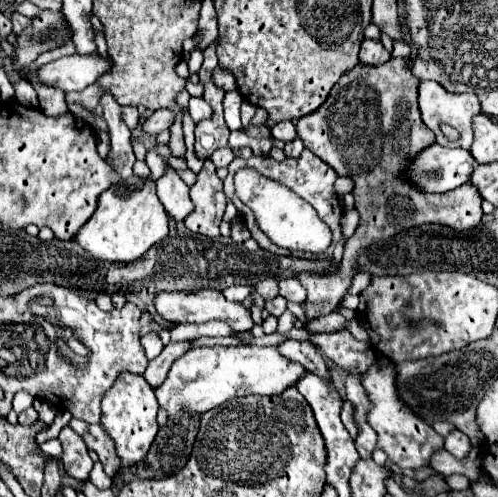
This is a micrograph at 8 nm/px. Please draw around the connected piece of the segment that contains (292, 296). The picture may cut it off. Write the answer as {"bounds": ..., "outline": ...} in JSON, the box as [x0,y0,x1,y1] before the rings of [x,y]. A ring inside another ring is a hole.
{"bounds":[280,277,306,303],"outline":[[[296,277],[280,279],[280,295],[286,301],[294,301],[294,303],[304,303],[306,301],[306,289],[302,287],[302,283]]]}

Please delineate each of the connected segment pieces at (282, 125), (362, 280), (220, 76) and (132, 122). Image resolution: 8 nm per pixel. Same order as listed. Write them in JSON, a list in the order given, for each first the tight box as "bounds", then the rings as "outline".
[{"bounds":[272,121,296,143],"outline":[[[280,121],[280,123],[272,129],[272,137],[274,137],[274,139],[280,139],[280,141],[284,141],[284,143],[294,141],[294,137],[296,137],[294,123],[292,123],[292,121]]]},{"bounds":[347,275,370,295],"outline":[[[356,275],[356,277],[352,279],[347,294],[359,295],[366,288],[366,285],[368,285],[368,281],[370,281],[370,275]]]},{"bounds":[212,65,237,92],"outline":[[[219,65],[213,71],[212,79],[215,85],[222,88],[225,92],[230,92],[237,88],[233,74]]]},{"bounds":[122,107,140,129],"outline":[[[122,107],[122,119],[128,125],[128,129],[134,129],[138,125],[138,121],[140,121],[138,109],[136,107]]]}]

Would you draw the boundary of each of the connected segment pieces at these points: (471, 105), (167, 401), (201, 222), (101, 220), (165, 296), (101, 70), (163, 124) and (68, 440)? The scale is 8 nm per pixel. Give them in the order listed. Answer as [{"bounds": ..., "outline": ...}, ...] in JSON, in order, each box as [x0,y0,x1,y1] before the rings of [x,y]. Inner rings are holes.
[{"bounds":[418,81,480,149],"outline":[[[422,81],[418,93],[420,93],[418,101],[420,101],[420,111],[422,111],[422,121],[424,121],[424,125],[426,125],[430,131],[434,131],[436,143],[440,143],[440,145],[444,145],[444,147],[470,149],[470,143],[472,143],[472,139],[474,139],[470,119],[480,113],[480,101],[478,101],[478,97],[474,97],[474,93],[462,93],[462,95],[450,93],[450,91],[446,91],[444,87],[440,87],[440,83],[436,83],[436,81]],[[442,121],[446,121],[450,127],[454,127],[454,129],[460,133],[460,137],[458,137],[456,141],[448,141],[448,139],[442,135],[442,131],[440,131],[440,123],[442,123]]]},{"bounds":[156,347,306,415],"outline":[[[202,347],[184,353],[174,361],[164,383],[156,389],[156,399],[160,407],[174,415],[178,411],[186,413],[206,413],[232,397],[244,395],[280,395],[288,387],[294,387],[306,375],[304,365],[294,363],[280,355],[276,347]]]},{"bounds":[184,161,228,239],"outline":[[[204,161],[202,171],[198,173],[198,181],[190,189],[190,199],[194,203],[194,213],[186,217],[184,225],[194,233],[218,239],[218,227],[222,223],[228,199],[222,191],[222,179],[216,175],[216,167],[212,161]]]},{"bounds":[78,177,168,263],"outline":[[[128,177],[106,189],[98,199],[98,209],[78,233],[80,243],[92,257],[100,261],[130,263],[140,259],[154,243],[168,235],[168,215],[156,197],[156,183],[152,179]]]},{"bounds":[156,289,254,331],"outline":[[[200,289],[194,295],[184,293],[160,293],[156,297],[156,311],[176,323],[204,323],[212,319],[226,321],[234,331],[250,331],[254,321],[250,309],[242,303],[230,303],[220,291]]]},{"bounds":[40,53,112,91],"outline":[[[100,53],[94,55],[70,55],[56,59],[52,63],[46,63],[40,67],[40,75],[44,83],[50,83],[52,87],[68,91],[82,91],[88,85],[96,83],[98,77],[108,73],[112,69],[112,59],[102,57]]]},{"bounds":[142,109,176,135],"outline":[[[158,109],[152,113],[150,119],[142,123],[142,127],[148,135],[158,135],[160,131],[168,129],[174,123],[174,119],[176,119],[176,113],[172,109]]]},{"bounds":[58,425,92,479],"outline":[[[66,425],[60,435],[58,435],[60,443],[62,443],[62,465],[64,465],[64,471],[74,477],[74,479],[88,479],[88,473],[92,469],[92,459],[88,457],[88,447],[84,443],[84,439],[74,433],[70,429],[70,425]]]}]

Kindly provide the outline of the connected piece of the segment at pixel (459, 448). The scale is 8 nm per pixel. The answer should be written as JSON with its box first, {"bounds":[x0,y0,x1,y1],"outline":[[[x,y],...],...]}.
{"bounds":[444,430,472,457],"outline":[[[452,430],[452,433],[444,439],[444,449],[448,453],[452,453],[454,457],[464,457],[464,455],[468,455],[468,451],[472,447],[470,447],[470,441],[466,439],[466,435],[462,435],[462,431]]]}

